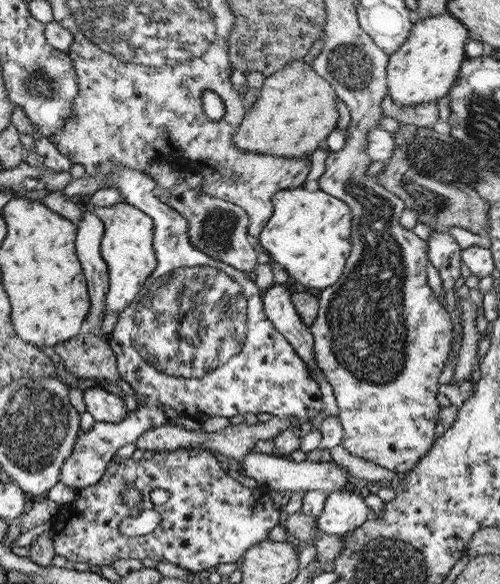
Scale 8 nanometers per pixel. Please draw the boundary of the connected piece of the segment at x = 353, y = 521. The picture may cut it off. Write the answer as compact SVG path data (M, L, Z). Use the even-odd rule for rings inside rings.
M340 489L327 494L322 512L314 517L316 528L326 535L345 535L371 515L363 490Z

